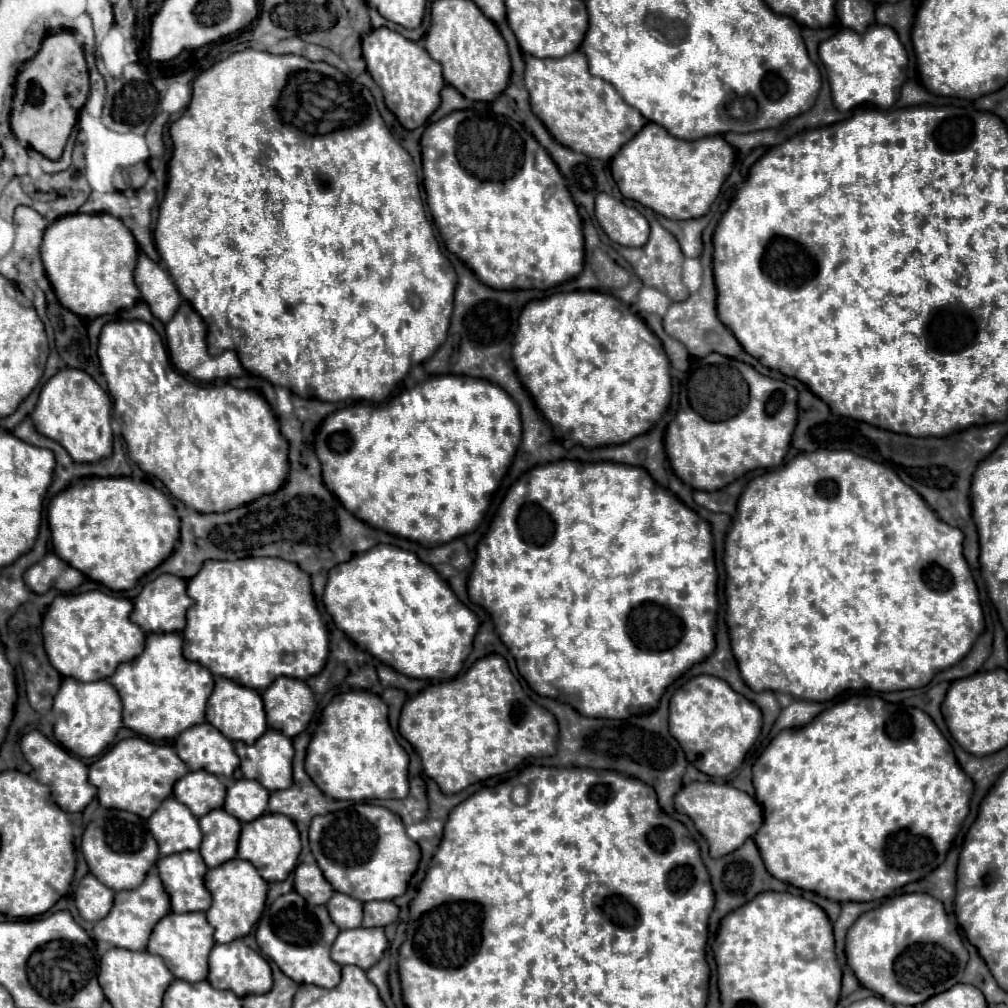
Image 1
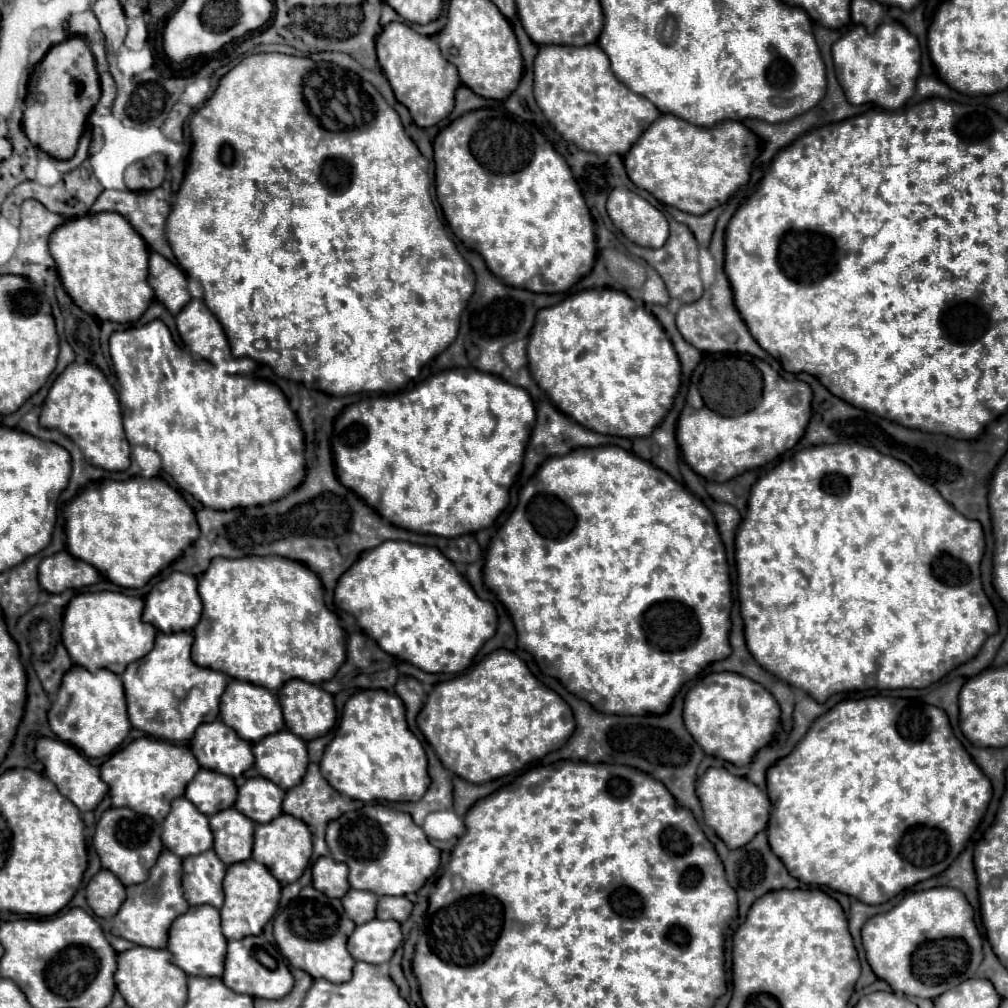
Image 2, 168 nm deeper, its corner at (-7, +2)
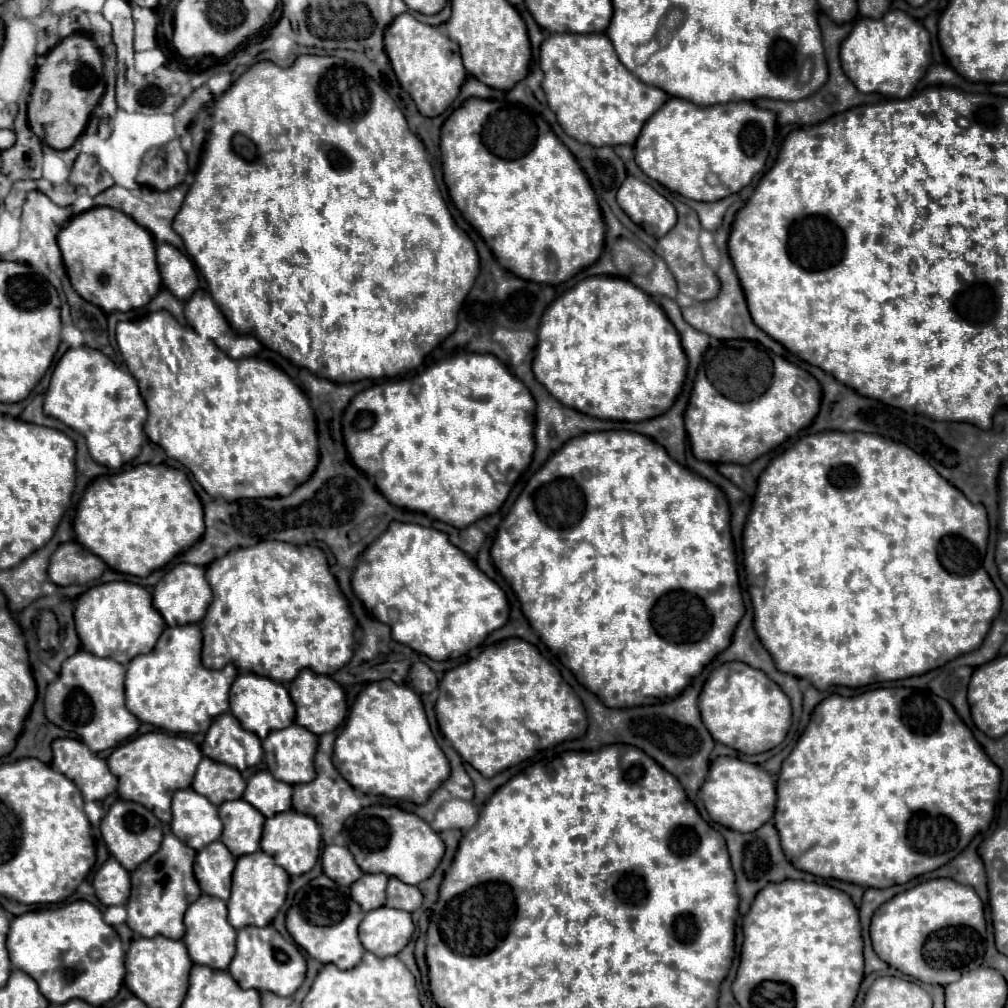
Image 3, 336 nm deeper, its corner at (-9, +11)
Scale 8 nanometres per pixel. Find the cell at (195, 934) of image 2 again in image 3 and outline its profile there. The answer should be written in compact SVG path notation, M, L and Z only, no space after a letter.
M203 894L195 904L189 906L185 914L185 926L187 934L183 942L189 950L191 960L195 964L203 964L215 970L227 970L227 966L235 956L235 938L237 938L237 930L227 922L227 904L219 898Z

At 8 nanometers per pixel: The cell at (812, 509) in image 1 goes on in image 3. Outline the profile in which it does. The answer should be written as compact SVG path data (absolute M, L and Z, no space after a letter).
M829 430L809 434L801 438L793 448L777 456L763 470L757 482L751 514L743 530L745 572L755 608L755 632L773 656L777 670L809 680L817 690L827 690L829 686L861 688L875 682L919 676L945 666L949 660L981 646L993 618L1001 608L1001 596L983 568L987 536L989 522L985 508L969 502L961 490L947 482L923 456L919 456L909 446L893 442L879 434L865 432Z

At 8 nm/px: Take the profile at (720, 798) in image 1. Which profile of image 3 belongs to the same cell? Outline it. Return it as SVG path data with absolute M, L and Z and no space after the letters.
M719 756L711 762L709 774L699 788L699 798L713 822L737 832L755 832L755 828L761 828L773 818L777 792L771 774L763 770L763 766L731 756Z

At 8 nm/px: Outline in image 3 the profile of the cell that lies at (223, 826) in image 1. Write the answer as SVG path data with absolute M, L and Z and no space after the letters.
M229 800L219 806L219 818L223 820L223 844L239 858L259 850L265 816L251 808L245 800Z

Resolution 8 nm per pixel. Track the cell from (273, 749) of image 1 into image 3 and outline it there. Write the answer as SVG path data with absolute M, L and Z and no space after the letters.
M299 724L271 732L263 740L265 762L269 772L287 784L305 784L315 778L315 752L319 738Z

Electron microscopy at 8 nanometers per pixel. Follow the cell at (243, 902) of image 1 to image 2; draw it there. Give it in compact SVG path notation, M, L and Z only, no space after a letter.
M247 859L241 863L233 863L227 867L227 875L223 879L225 889L225 903L221 907L221 927L223 935L231 939L241 939L247 935L259 935L265 927L265 923L275 915L281 885L279 881L265 869L265 865Z

